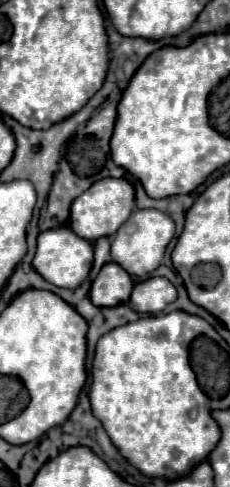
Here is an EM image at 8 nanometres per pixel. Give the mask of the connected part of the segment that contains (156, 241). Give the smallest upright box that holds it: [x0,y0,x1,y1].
[111,209,175,277]

